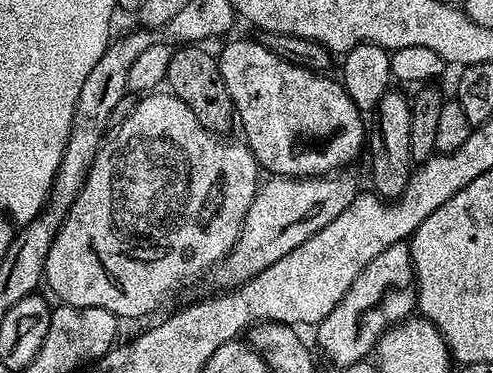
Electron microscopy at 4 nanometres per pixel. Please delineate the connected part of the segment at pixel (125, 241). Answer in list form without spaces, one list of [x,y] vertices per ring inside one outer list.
[[[148,93],[137,102],[134,113],[122,121],[120,127],[111,132],[110,138],[94,157],[92,168],[88,170],[86,181],[74,201],[74,205],[64,217],[64,224],[58,229],[46,257],[43,282],[60,298],[59,302],[66,307],[101,307],[114,313],[117,320],[140,319],[160,307],[160,302],[171,291],[184,287],[195,281],[199,275],[207,276],[220,260],[228,256],[228,251],[236,244],[244,224],[246,213],[256,196],[256,189],[262,179],[262,168],[252,156],[247,142],[231,143],[228,137],[208,131],[194,113],[177,95],[171,93]]]

